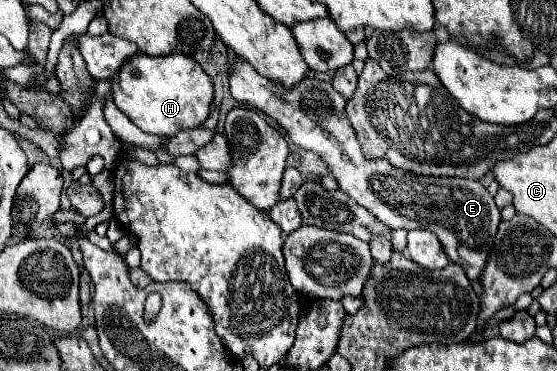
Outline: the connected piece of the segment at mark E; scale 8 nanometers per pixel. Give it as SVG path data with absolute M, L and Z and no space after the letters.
M234 58L230 64L230 92L234 100L252 104L276 120L296 146L320 154L330 166L340 190L368 212L376 214L380 222L388 228L434 232L450 260L460 264L472 282L480 282L500 224L500 210L480 182L444 176L416 176L390 166L386 160L366 160L350 122L344 118L346 100L340 98L330 82L320 82L314 76L304 78L292 90L284 90L276 82L260 76L250 62Z

